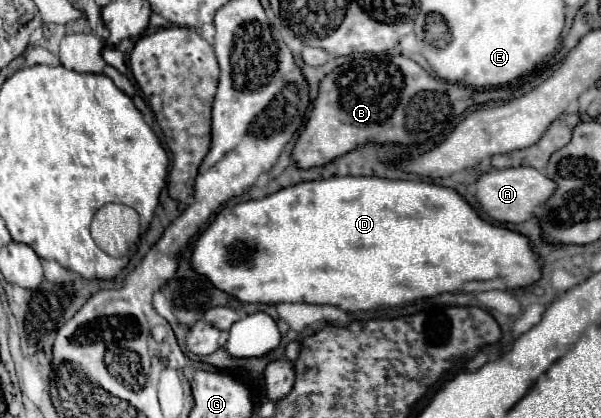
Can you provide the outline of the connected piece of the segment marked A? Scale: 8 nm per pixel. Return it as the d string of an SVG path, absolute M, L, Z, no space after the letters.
M527 165L509 167L509 169L495 169L491 173L481 175L481 179L477 181L477 199L481 203L484 216L500 224L515 225L531 219L535 215L535 209L539 209L553 193L555 193L555 183L551 183L551 179L547 179L545 173L537 171L535 167L527 167Z

